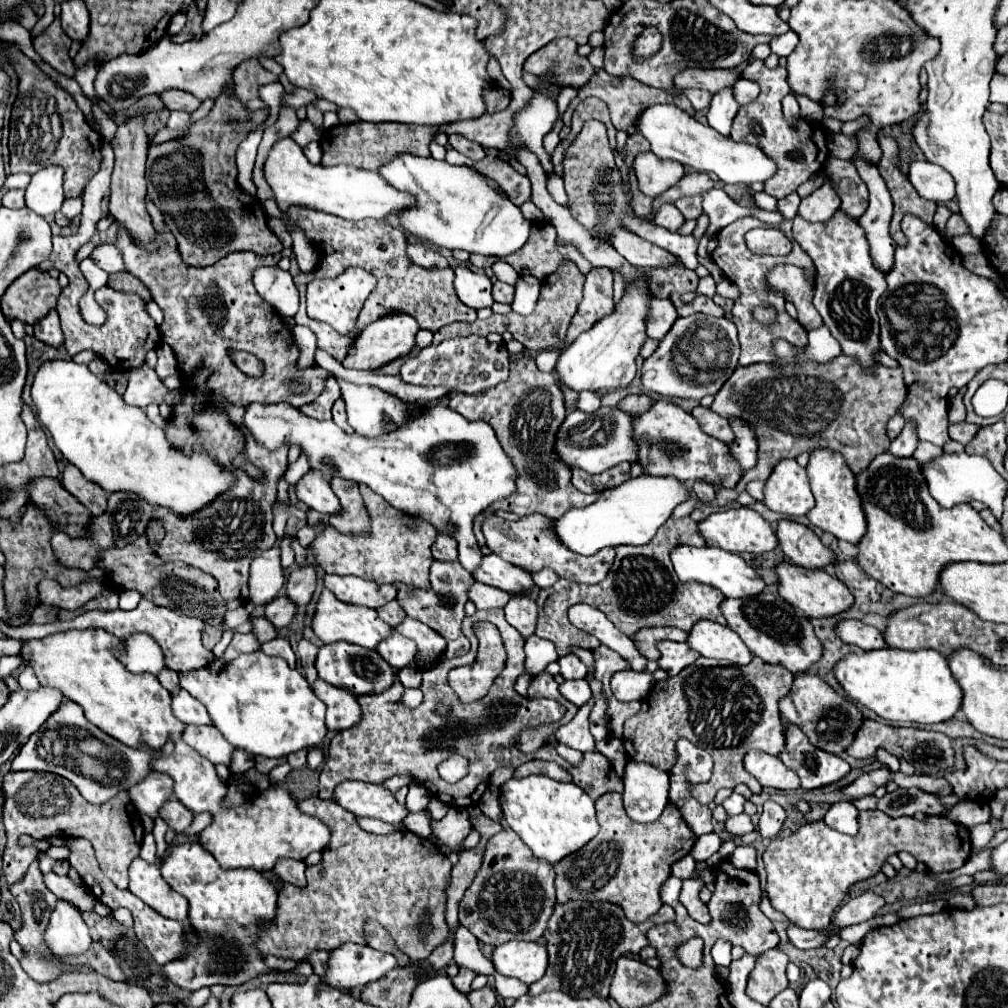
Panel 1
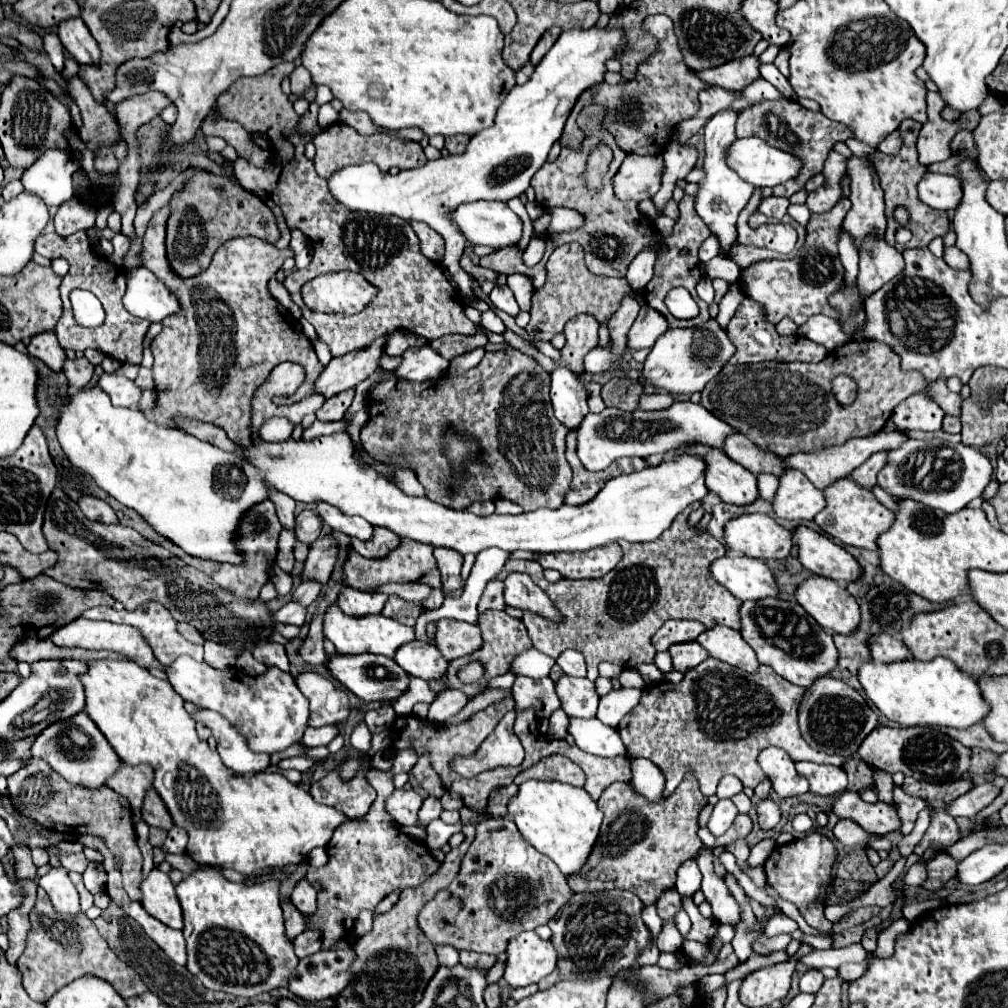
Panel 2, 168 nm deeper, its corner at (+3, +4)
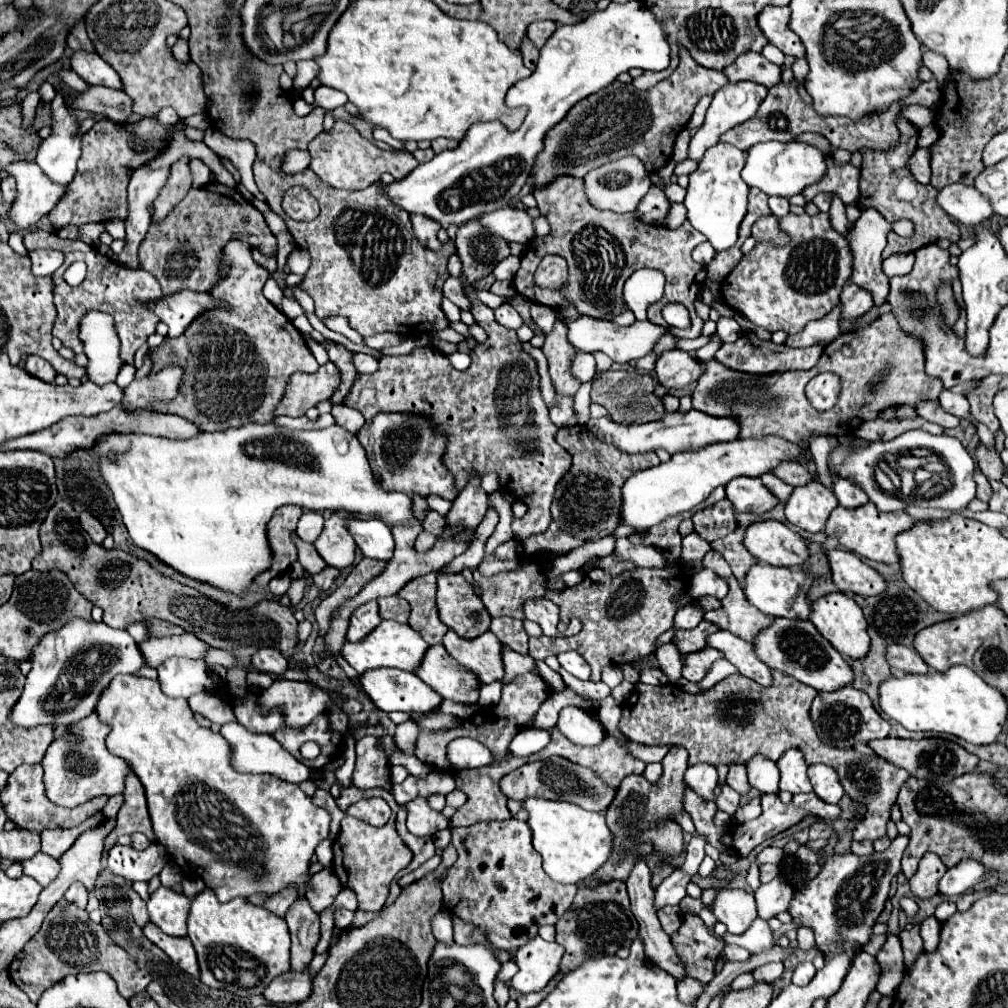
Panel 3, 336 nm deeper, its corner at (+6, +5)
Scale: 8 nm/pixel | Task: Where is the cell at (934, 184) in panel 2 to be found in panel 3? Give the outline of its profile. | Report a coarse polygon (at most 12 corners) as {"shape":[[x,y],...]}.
{"shape":[[949,184],[937,204],[975,226],[995,212],[973,186]]}

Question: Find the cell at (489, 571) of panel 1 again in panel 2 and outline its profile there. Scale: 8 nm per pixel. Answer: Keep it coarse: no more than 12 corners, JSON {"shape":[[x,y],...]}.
{"shape":[[524,573],[504,581],[506,603],[562,621],[548,595]]}

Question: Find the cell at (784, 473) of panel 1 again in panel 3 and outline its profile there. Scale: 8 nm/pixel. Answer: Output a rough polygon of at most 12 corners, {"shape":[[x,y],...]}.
{"shape":[[813,480],[793,488],[785,518],[807,532],[821,532],[835,494]]}

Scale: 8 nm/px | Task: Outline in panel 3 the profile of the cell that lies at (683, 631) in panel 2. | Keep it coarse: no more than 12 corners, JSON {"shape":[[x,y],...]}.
{"shape":[[701,620],[693,630],[677,630],[673,644],[681,654],[705,648],[719,628]]}

